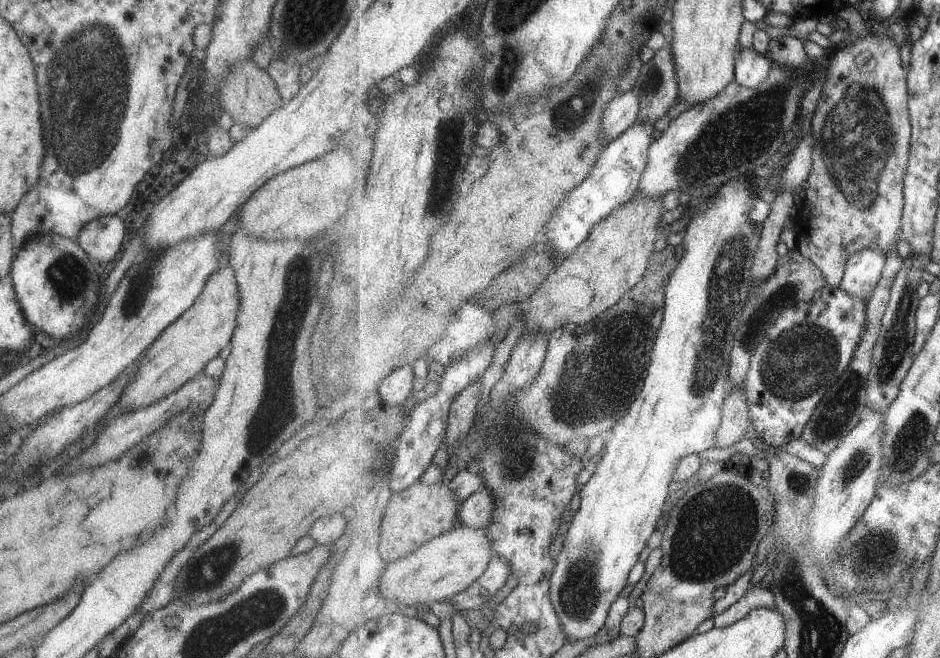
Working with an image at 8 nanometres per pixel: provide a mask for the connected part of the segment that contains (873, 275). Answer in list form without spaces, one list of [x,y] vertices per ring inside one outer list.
[[[878,245],[851,255],[840,288],[869,300],[881,281],[887,258],[886,251]]]

